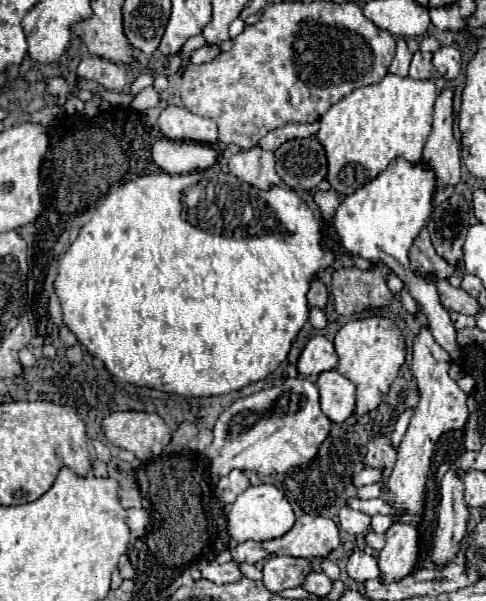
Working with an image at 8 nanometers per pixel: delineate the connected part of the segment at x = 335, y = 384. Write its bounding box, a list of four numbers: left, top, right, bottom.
[316,371,356,423]

